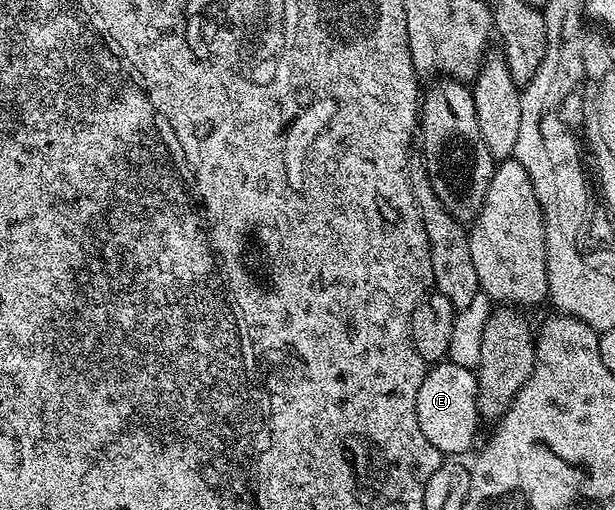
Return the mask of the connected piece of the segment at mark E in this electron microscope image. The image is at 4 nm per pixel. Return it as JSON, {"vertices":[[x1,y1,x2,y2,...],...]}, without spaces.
{"vertices":[[442,361,430,366,423,377,423,385,419,385,419,397,417,398,417,412,419,413,419,429,423,429,423,437,439,449,442,456,461,457,461,454,477,439,477,377,472,370,450,361]]}

